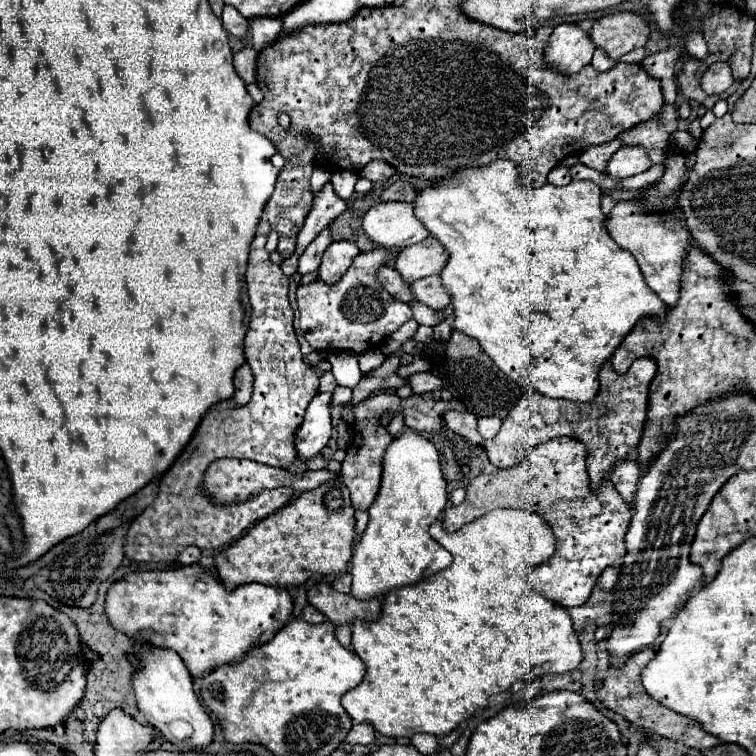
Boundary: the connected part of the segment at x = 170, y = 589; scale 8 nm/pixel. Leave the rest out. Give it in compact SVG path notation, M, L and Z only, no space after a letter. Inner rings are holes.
M194 564L162 572L132 572L124 580L114 582L106 594L106 616L110 626L126 634L134 644L142 642L164 650L174 650L182 658L190 674L206 674L218 666L240 662L248 650L252 650L254 646L262 646L264 642L270 642L270 638L286 624L288 616L292 616L292 598L286 588L264 584L244 584L228 592L212 572Z

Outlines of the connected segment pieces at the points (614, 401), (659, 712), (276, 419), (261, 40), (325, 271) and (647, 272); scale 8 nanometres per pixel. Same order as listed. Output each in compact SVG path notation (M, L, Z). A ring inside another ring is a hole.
M638 358L626 374L614 372L612 364L606 362L600 370L600 392L596 396L596 416L594 416L594 436L590 442L590 454L588 454L588 472L592 490L600 486L600 482L606 478L606 474L620 462L620 458L628 458L634 446L638 446L644 422L646 422L646 410L648 410L648 386L656 374L656 362L652 358Z
M644 648L640 650L640 654L632 654L632 658L628 658L628 662L624 662L624 666L620 670L612 670L612 666L608 668L608 674L606 678L602 680L602 686L596 686L596 698L598 702L602 702L608 710L624 716L630 724L634 726L640 726L644 730L652 730L664 738L670 738L670 740L680 740L684 742L686 746L690 748L696 748L696 750L704 750L704 748L712 748L718 744L718 740L704 732L702 726L686 716L680 716L672 710L666 710L666 706L662 706L660 702L652 700L648 696L648 692L644 690L642 682L640 682L640 670L654 658L654 648Z
M266 236L254 238L246 270L252 314L244 338L244 354L254 372L252 398L240 408L210 410L190 444L178 456L174 466L162 476L158 498L132 522L128 528L128 538L124 538L124 554L136 564L176 562L178 554L188 546L198 546L202 550L228 546L254 522L268 518L294 498L292 488L278 488L263 491L244 503L212 506L208 496L198 488L204 470L218 458L248 458L276 468L292 466L298 458L296 446L294 456L286 454L292 448L296 430L304 420L310 400L318 394L320 376L316 374L314 366L304 362L304 354L300 352L300 344L294 334L294 312L288 302L288 276L284 276L278 264L270 262L270 254L264 248L266 240Z
M252 18L250 30L252 30L252 46L260 52L266 44L270 44L280 36L282 18Z
M332 242L322 256L318 278L328 284L334 284L348 270L356 254L360 254L360 250L354 242Z
M620 200L608 214L608 232L618 246L624 250L632 252L644 278L646 284L662 298L666 306L676 306L678 302L678 292L680 292L680 280L684 272L684 258L690 250L690 230L684 226L682 218L676 214L664 214L656 216L650 214L646 208L638 204L638 200Z

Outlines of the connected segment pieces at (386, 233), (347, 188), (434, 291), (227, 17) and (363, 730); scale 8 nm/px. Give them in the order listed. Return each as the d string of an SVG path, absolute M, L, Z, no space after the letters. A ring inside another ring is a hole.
M408 202L376 204L364 216L364 232L382 248L406 248L430 236Z
M336 172L332 174L332 186L334 186L334 192L342 198L342 200L348 200L352 196L352 188L356 184L356 174L352 172Z
M440 276L420 278L420 280L412 282L410 288L412 288L418 302L422 302L422 304L434 308L434 310L448 308L448 304L450 304L450 294L444 290Z
M224 6L222 24L224 24L226 32L230 32L236 38L242 38L248 32L248 20L244 16L240 16L238 10L232 6Z
M354 724L352 726L352 730L348 732L348 736L346 736L346 742L348 744L372 744L374 742L374 726L372 724Z

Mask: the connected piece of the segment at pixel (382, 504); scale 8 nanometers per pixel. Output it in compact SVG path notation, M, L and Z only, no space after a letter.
M406 430L402 436L394 438L394 442L388 446L388 450L384 454L382 486L380 486L376 500L372 502L372 506L368 510L368 514L370 514L368 526L352 554L350 574L352 574L352 596L356 596L356 600L382 598L384 594L388 594L394 588L416 584L424 578L438 574L440 570L446 570L452 564L452 554L446 548L442 548L428 534L430 524L442 514L446 504L448 504L446 480L440 470L440 458L438 458L436 446L422 434L418 434L414 430Z

